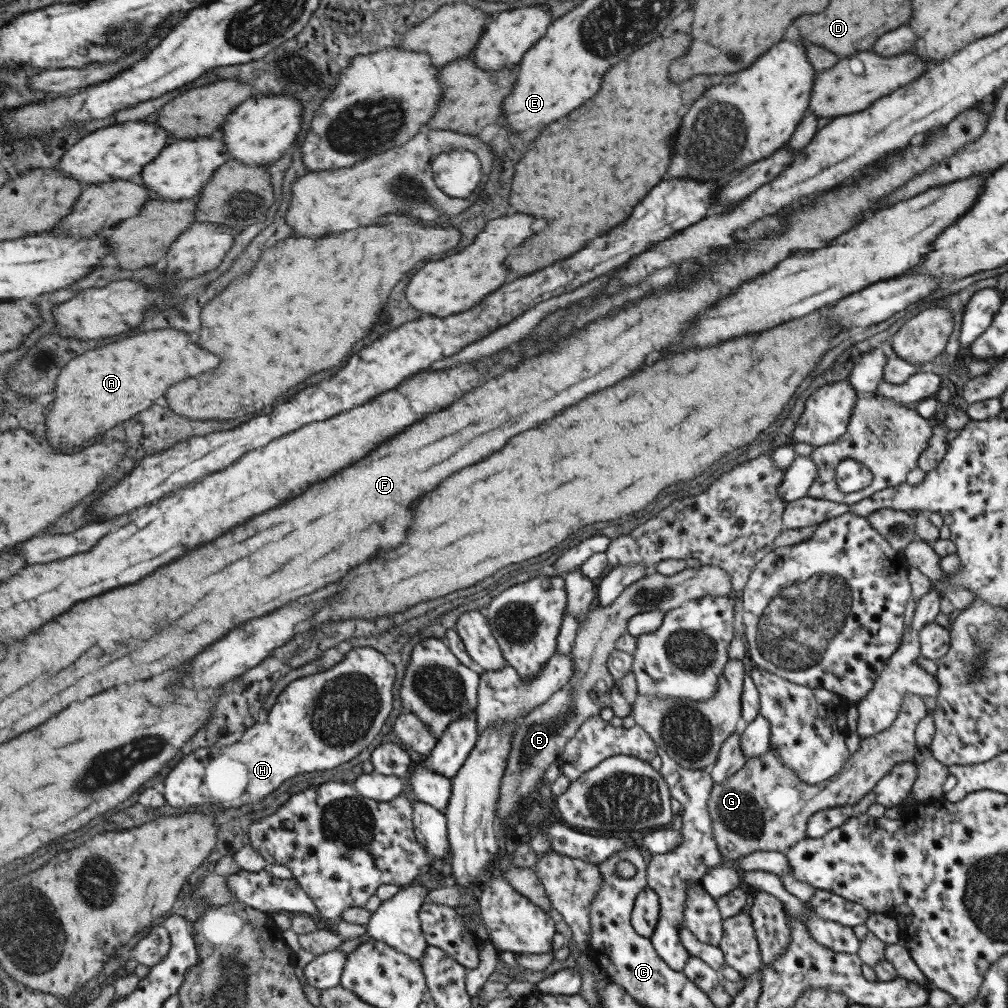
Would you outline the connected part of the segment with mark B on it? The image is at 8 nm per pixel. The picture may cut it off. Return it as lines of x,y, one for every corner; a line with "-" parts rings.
717,566
686,567
673,576
662,576
650,572
645,578
629,584
607,607
591,609
587,620
578,627
570,653
573,673
566,685
545,699
517,722
517,728
510,742
505,768
500,778
496,804
495,830
504,831
503,819
511,812
523,807
529,793
538,787
545,769
556,760
565,743
575,734
578,726
589,717
598,716
602,708
610,708
611,690
617,686
606,667
606,660
615,649
615,640
627,630
627,622
635,615
651,611
663,611
682,606
683,602
703,596
733,595
729,576

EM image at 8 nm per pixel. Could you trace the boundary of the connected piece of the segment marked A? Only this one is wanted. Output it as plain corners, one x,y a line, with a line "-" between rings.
151,330
103,348
89,350
61,368
55,380
55,400
47,412
45,428
49,444
75,444
103,434
107,424
129,420
133,414
147,410
155,398
163,396
167,386
217,366
219,358
205,354
177,330

